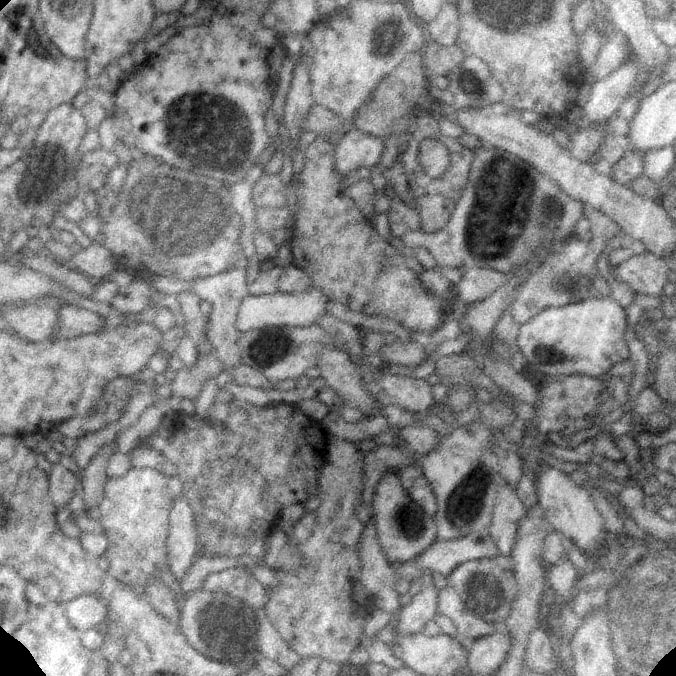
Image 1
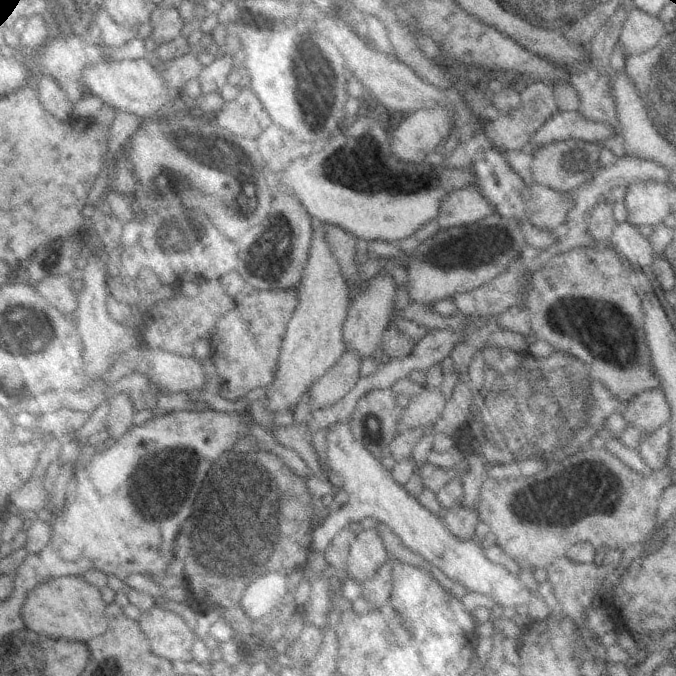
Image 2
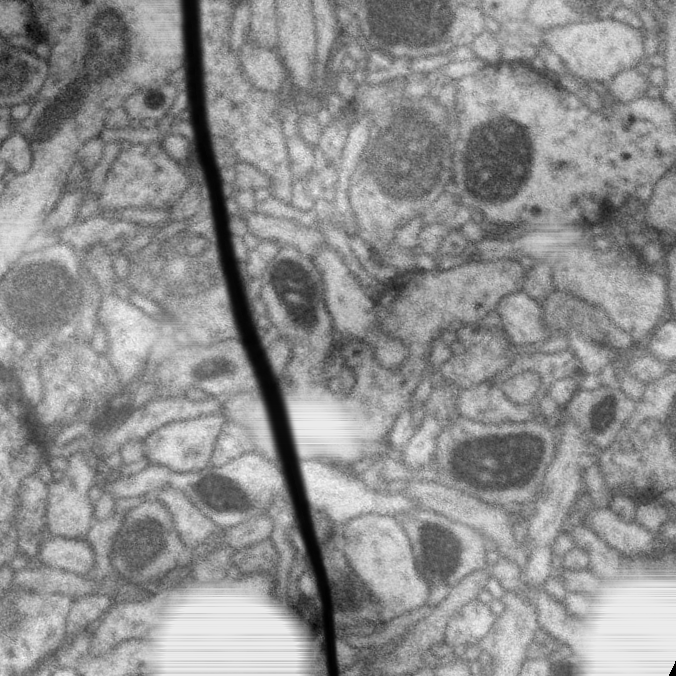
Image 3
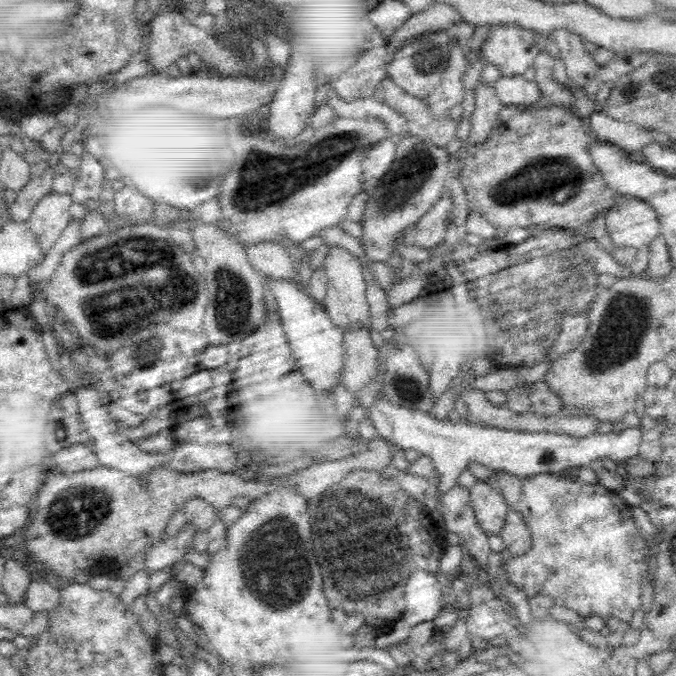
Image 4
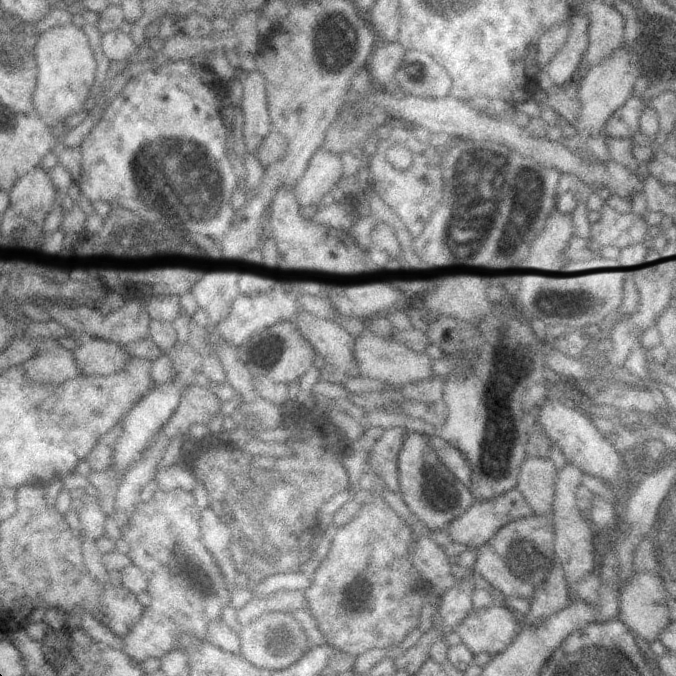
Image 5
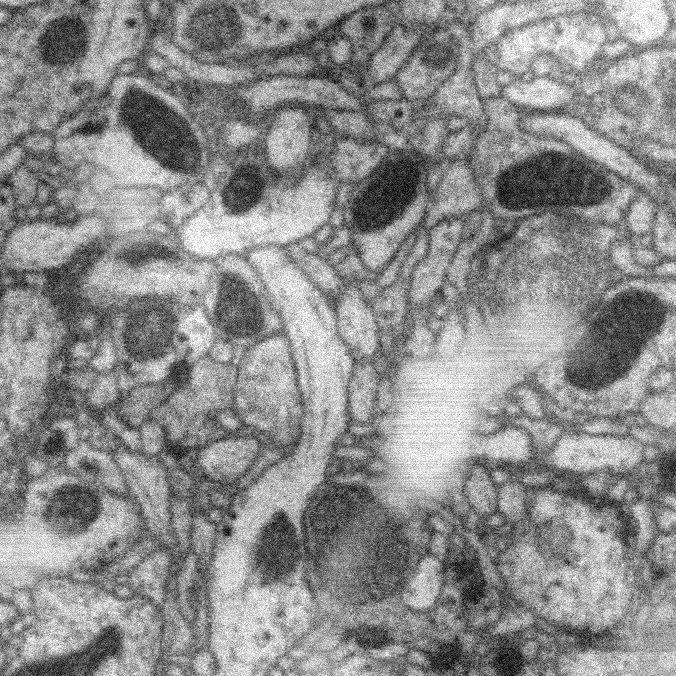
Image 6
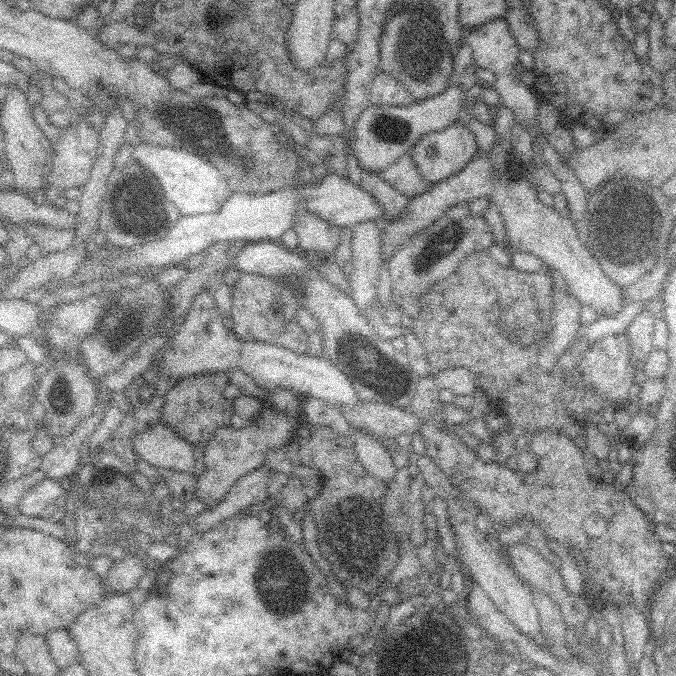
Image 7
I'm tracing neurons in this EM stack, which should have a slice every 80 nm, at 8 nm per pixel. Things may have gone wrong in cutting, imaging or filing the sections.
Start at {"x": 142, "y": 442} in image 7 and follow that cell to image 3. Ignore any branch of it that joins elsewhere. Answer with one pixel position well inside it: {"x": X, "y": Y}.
{"x": 521, "y": 314}

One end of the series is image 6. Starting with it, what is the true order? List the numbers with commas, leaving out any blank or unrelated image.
6, 2, 4, 5, 1, 3, 7

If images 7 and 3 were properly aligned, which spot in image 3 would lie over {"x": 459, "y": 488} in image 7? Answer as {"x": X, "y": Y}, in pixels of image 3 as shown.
{"x": 286, "y": 152}

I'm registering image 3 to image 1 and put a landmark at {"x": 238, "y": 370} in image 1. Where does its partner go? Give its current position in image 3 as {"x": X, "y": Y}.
{"x": 260, "y": 254}

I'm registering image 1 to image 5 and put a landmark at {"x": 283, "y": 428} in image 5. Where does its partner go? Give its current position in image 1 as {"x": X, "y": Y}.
{"x": 266, "y": 425}

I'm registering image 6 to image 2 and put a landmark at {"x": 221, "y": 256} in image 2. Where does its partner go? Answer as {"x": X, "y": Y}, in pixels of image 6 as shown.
{"x": 195, "y": 337}

